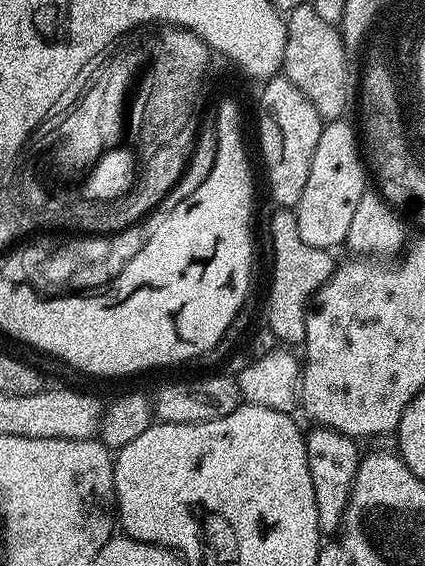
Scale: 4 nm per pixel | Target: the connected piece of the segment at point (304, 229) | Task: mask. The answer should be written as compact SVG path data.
M345 118L328 121L319 134L315 154L311 154L311 174L307 174L305 196L299 198L295 209L299 235L307 246L333 250L336 244L344 245L359 197L367 190L367 165L359 143L359 132L347 121Z

